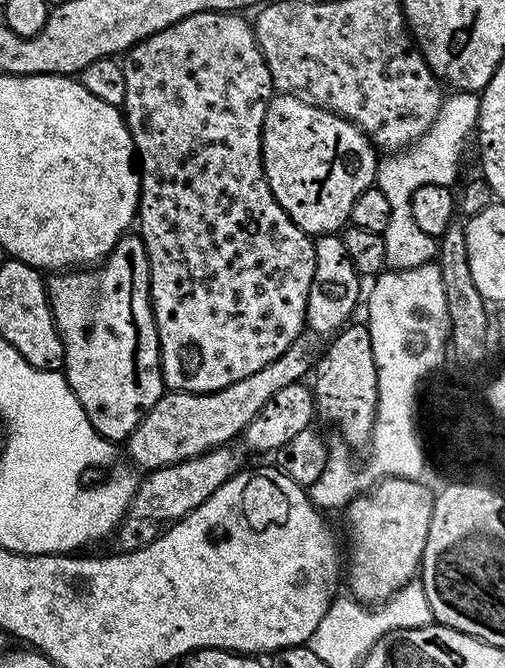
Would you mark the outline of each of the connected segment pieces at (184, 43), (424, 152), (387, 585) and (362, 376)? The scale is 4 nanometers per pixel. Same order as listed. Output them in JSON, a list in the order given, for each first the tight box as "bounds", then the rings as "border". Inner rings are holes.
[{"bounds":[122,11,316,396],"border":[[[202,11],[193,14],[192,17],[186,17],[185,20],[178,22],[172,28],[166,29],[165,32],[160,32],[157,36],[152,36],[148,40],[143,40],[142,43],[137,44],[131,52],[127,53],[126,59],[123,61],[122,67],[124,70],[124,77],[126,78],[126,94],[128,95],[128,102],[126,105],[126,119],[128,121],[128,128],[132,131],[132,140],[136,143],[136,151],[138,153],[139,163],[142,165],[143,176],[141,177],[141,207],[146,213],[156,211],[163,219],[162,228],[142,228],[141,235],[144,242],[147,243],[147,251],[151,257],[154,257],[152,267],[152,280],[150,282],[150,296],[152,298],[152,305],[150,311],[155,318],[156,329],[160,332],[160,368],[164,371],[165,385],[173,392],[192,392],[195,396],[205,396],[211,392],[221,392],[230,386],[234,386],[238,382],[242,382],[246,378],[250,378],[254,374],[258,374],[258,370],[262,370],[266,366],[270,366],[278,358],[282,358],[291,350],[297,342],[305,335],[304,327],[308,324],[308,312],[310,316],[310,301],[314,296],[314,285],[316,283],[316,246],[313,237],[310,237],[299,228],[293,220],[287,216],[282,210],[282,206],[274,198],[274,194],[268,185],[268,179],[264,173],[264,122],[266,119],[266,104],[260,101],[260,96],[254,89],[259,86],[264,80],[267,81],[267,73],[265,72],[264,58],[258,43],[258,32],[255,27],[252,28],[243,20],[243,15],[233,14],[230,12],[210,12]],[[170,236],[176,239],[176,244],[170,248]]]},{"bounds":[378,91,480,272],"border":[[[461,91],[460,96],[449,95],[444,102],[444,108],[440,111],[428,135],[419,144],[389,155],[388,160],[379,165],[378,187],[381,192],[390,198],[392,207],[392,221],[384,231],[384,245],[386,246],[387,267],[398,272],[408,272],[411,268],[422,268],[426,264],[433,263],[438,256],[437,237],[428,236],[418,230],[418,226],[412,217],[412,195],[422,186],[442,186],[443,188],[455,185],[455,180],[460,176],[460,155],[464,152],[464,143],[473,139],[480,119],[479,95]]]},{"bounds":[347,480,429,602],"border":[[[386,480],[379,485],[377,492],[373,496],[364,496],[361,500],[356,500],[347,505],[348,510],[348,536],[352,539],[352,588],[355,599],[360,602],[369,602],[368,600],[384,600],[380,602],[388,602],[392,595],[395,594],[399,588],[404,588],[412,579],[417,579],[419,573],[419,566],[417,561],[420,558],[421,549],[423,549],[425,532],[428,531],[428,517],[429,517],[429,497],[428,492],[425,492],[427,483],[417,482],[414,480]]]},{"bounds":[314,325,382,444],"border":[[[367,325],[352,326],[346,329],[330,346],[325,349],[323,356],[317,361],[314,377],[316,394],[316,410],[319,419],[329,420],[340,427],[340,432],[352,444],[360,444],[373,435],[376,424],[376,414],[379,410],[379,382],[382,379],[381,370],[373,356],[371,338]]]}]

